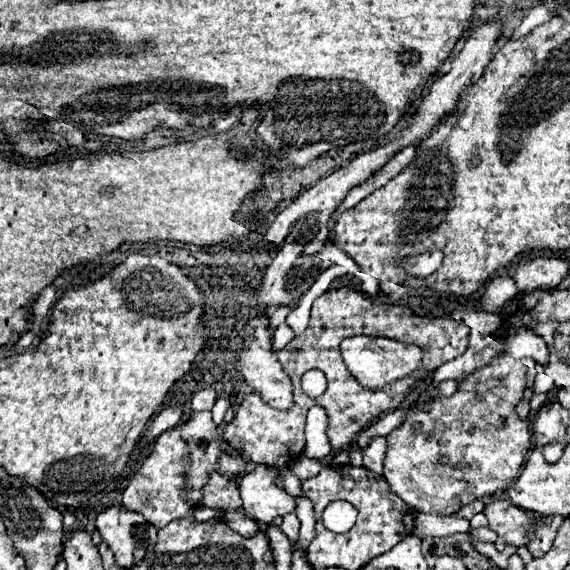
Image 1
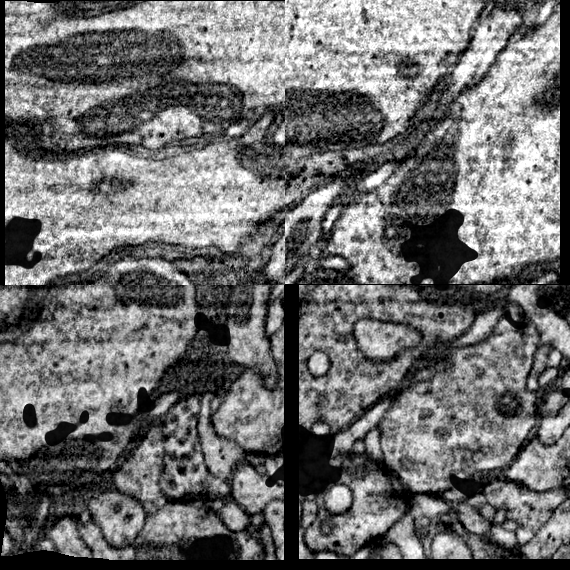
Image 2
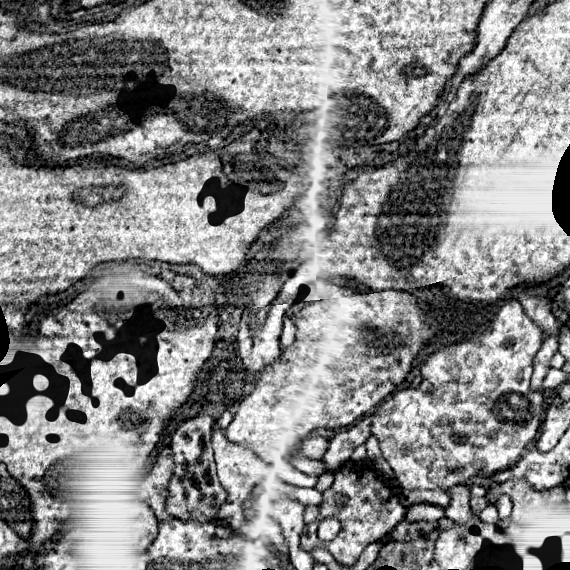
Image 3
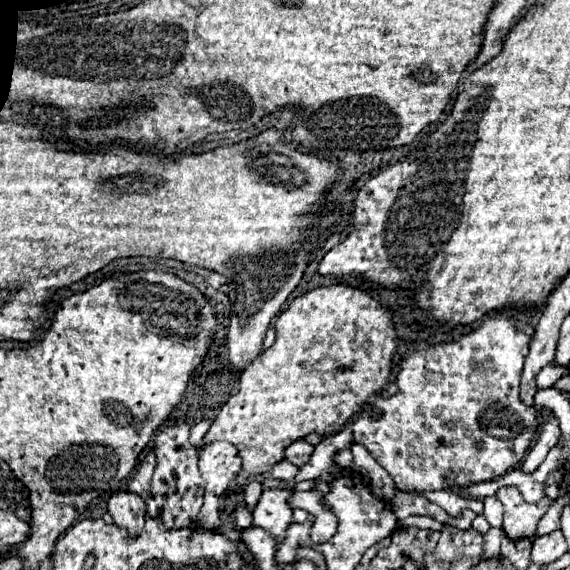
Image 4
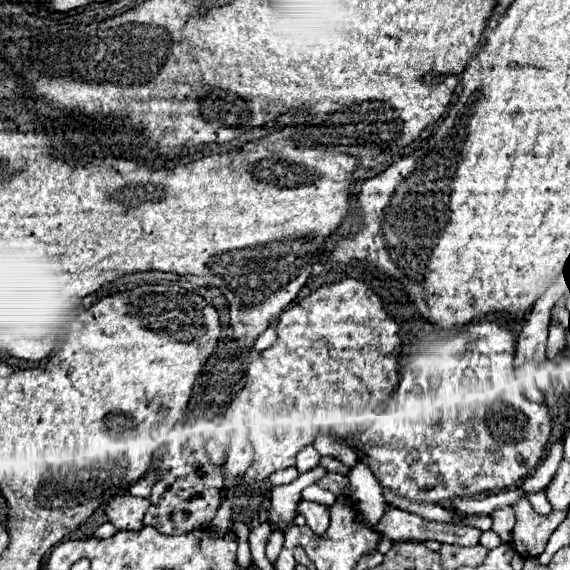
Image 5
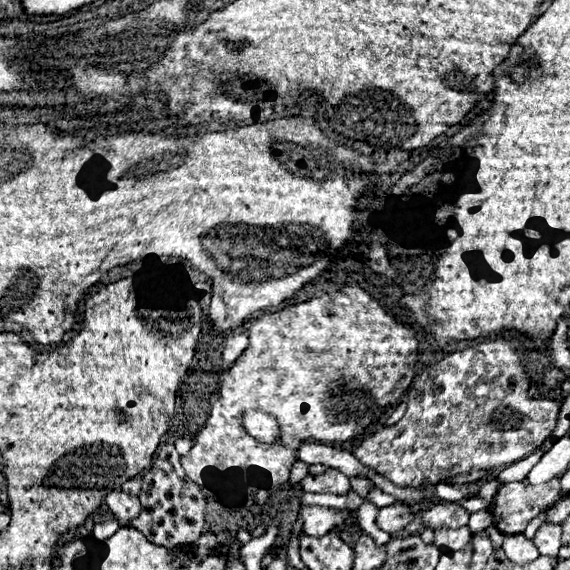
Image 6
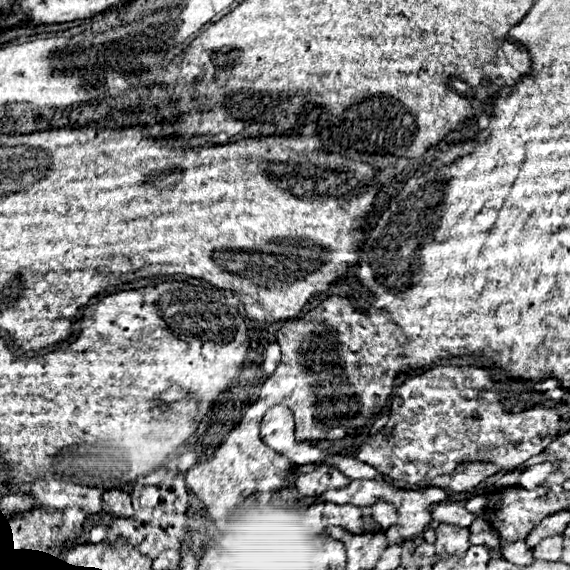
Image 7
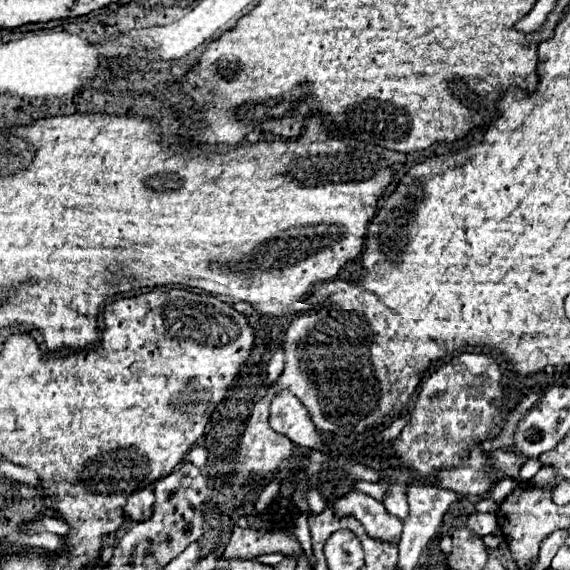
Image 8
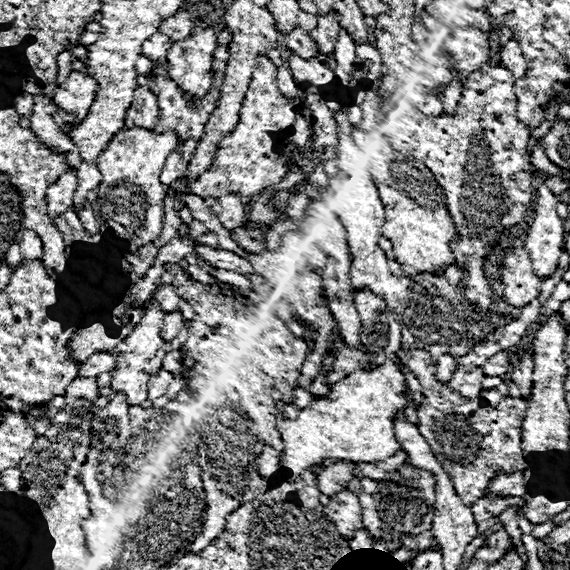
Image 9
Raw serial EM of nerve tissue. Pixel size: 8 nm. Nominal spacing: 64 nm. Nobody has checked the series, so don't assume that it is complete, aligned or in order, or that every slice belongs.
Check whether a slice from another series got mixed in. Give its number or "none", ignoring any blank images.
9

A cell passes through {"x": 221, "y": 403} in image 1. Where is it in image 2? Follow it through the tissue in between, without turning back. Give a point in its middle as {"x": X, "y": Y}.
{"x": 222, "y": 457}

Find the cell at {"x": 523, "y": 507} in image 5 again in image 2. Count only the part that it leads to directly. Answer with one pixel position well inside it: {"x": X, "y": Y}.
{"x": 530, "y": 509}

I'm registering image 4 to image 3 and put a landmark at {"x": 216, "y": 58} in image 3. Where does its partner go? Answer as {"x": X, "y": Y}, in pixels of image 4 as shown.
{"x": 234, "y": 45}

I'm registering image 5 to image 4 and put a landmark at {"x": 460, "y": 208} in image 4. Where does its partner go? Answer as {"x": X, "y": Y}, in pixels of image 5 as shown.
{"x": 452, "y": 208}

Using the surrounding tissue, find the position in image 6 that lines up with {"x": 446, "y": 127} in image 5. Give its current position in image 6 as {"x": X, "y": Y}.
{"x": 461, "y": 129}

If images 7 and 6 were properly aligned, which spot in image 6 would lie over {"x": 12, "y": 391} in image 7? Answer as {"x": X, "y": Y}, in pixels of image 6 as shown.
{"x": 36, "y": 387}

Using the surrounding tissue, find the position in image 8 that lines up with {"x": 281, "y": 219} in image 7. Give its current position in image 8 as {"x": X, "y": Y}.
{"x": 281, "y": 213}

